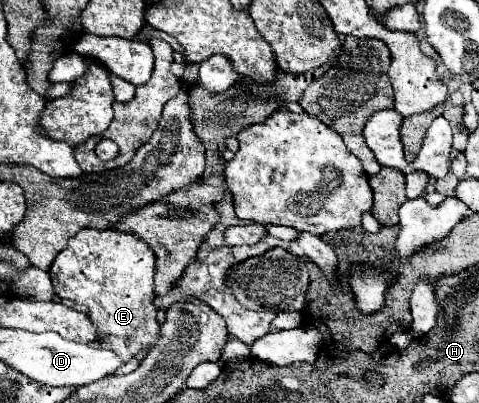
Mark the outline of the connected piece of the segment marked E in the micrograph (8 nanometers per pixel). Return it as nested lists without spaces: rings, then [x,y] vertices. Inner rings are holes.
[[[84,229],[76,233],[76,237],[68,239],[68,245],[58,257],[54,259],[50,267],[52,285],[58,297],[68,299],[70,303],[84,307],[92,321],[100,325],[100,333],[104,333],[104,341],[94,341],[94,345],[112,349],[118,353],[118,357],[126,363],[130,361],[140,349],[152,347],[156,343],[156,337],[160,337],[160,323],[156,321],[156,307],[154,307],[154,263],[156,257],[144,241],[138,237],[130,237],[128,233],[118,233],[114,229]]]

